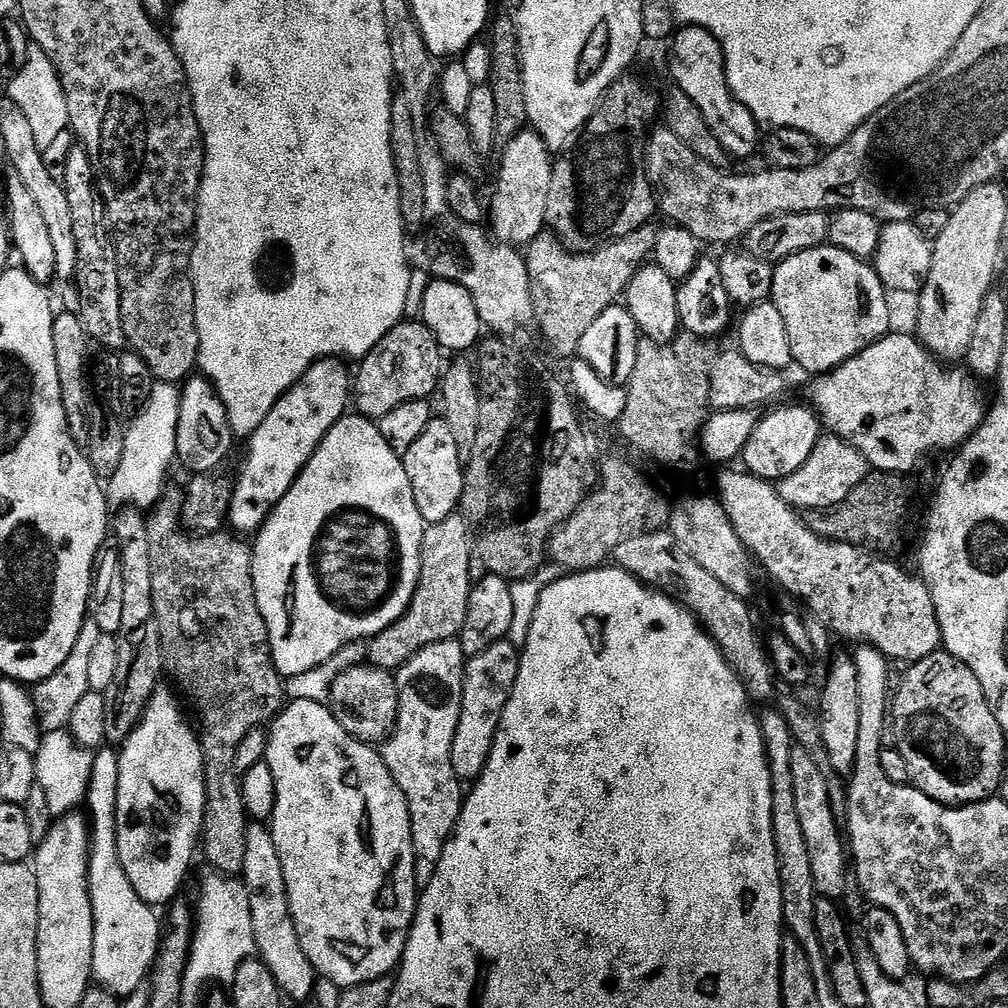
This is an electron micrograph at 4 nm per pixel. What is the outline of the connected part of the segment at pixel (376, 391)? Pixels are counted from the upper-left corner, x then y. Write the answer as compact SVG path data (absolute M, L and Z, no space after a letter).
M401 322L376 342L374 347L367 349L363 360L359 361L356 372L356 388L354 384L355 411L369 420L378 422L394 406L402 406L406 402L428 400L439 389L442 379L440 356L442 349L432 339L423 323L408 324Z

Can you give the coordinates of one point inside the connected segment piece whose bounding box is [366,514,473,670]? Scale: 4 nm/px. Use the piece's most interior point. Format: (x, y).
(436, 612)

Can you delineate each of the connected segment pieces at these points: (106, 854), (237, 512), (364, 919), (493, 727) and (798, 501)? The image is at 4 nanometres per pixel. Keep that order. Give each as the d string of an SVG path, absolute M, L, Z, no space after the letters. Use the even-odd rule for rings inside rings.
M104 746L93 755L92 777L88 782L86 795L87 819L90 821L90 855L88 857L88 896L93 910L93 960L92 975L95 983L103 991L117 998L125 998L141 989L156 961L156 951L160 946L162 920L155 916L153 905L147 904L129 886L116 856L116 803L118 802L118 762L119 755L111 747Z
M333 357L313 363L306 374L283 393L263 422L248 438L246 456L234 484L234 490L230 492L226 510L229 525L232 524L235 531L242 534L249 532L250 534L259 529L275 508L276 502L289 492L290 486L316 452L322 438L345 415L347 411L346 402L348 400L349 403L350 400L350 388L349 385L347 388L346 385L341 384L344 376L338 370L338 364L339 361Z
M293 700L271 721L270 727L272 732L270 728L264 749L264 760L272 778L274 791L270 831L274 840L274 850L278 852L278 862L281 863L285 892L288 895L289 918L293 922L301 950L312 963L313 969L319 975L321 972L330 983L337 984L337 989L353 988L371 980L383 980L389 975L387 972L391 973L400 963L400 955L404 952L404 943L408 940L408 929L412 926L414 915L410 906L415 905L418 899L418 876L414 871L413 857L408 855L412 850L408 803L402 790L394 782L390 770L385 766L383 755L373 745L355 740L334 718L331 707L318 701Z
M507 639L499 640L465 663L458 730L452 743L452 769L457 780L474 782L482 774L519 665L520 653Z
M830 434L817 440L810 458L806 458L806 462L802 462L802 466L798 466L798 470L794 470L794 474L779 481L778 491L781 499L791 508L831 510L837 504L841 504L864 481L867 472L868 467L864 462L864 457L844 440L839 440L837 436Z

